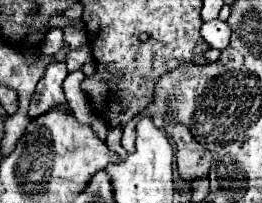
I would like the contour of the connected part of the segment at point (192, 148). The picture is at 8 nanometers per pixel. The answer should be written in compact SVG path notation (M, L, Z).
M167 124L165 130L177 144L177 170L181 178L193 180L205 176L211 166L211 152L205 150L185 126Z

